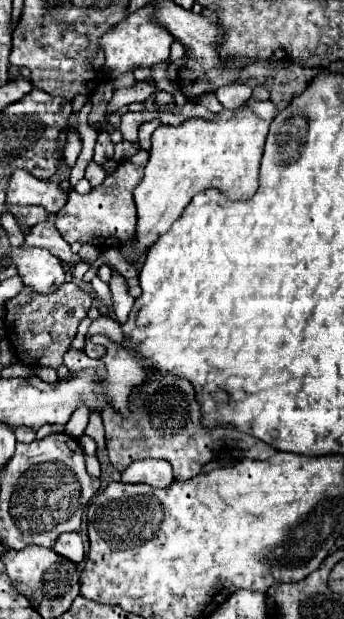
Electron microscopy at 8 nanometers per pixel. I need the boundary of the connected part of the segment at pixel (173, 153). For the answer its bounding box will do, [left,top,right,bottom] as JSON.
[132,99,276,263]

